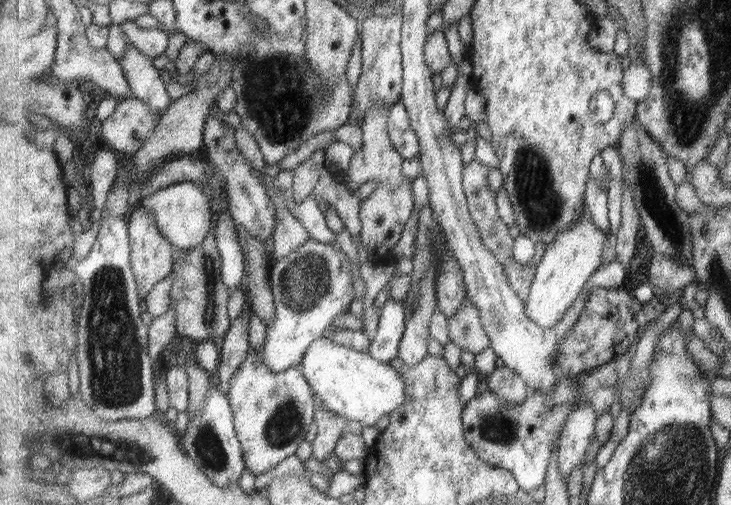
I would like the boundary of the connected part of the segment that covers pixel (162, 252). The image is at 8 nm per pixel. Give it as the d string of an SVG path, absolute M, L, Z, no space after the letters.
M141 206L132 212L128 222L131 247L131 264L138 283L138 292L142 299L155 288L155 284L162 283L163 278L167 278L174 268L174 258L177 256L177 248L162 236L152 213L149 213Z

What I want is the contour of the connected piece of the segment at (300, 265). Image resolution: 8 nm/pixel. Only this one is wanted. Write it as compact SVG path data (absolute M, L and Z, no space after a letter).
M315 239L307 240L289 256L273 261L270 267L270 284L277 315L275 315L275 321L268 326L265 344L258 348L261 362L269 366L273 372L285 372L289 368L299 367L307 349L334 327L335 318L349 312L349 306L355 300L353 275L349 262L351 261L336 243L322 243Z

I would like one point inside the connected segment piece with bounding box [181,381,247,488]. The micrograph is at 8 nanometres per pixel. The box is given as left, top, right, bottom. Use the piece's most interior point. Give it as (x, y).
(211, 440)

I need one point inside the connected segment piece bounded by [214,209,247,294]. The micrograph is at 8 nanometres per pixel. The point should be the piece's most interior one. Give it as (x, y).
(232, 252)

